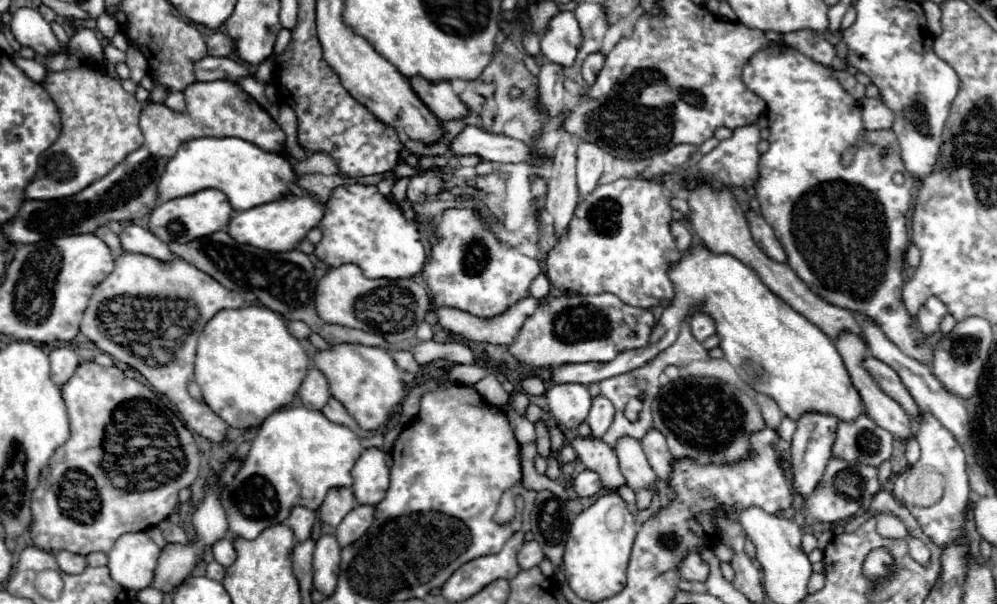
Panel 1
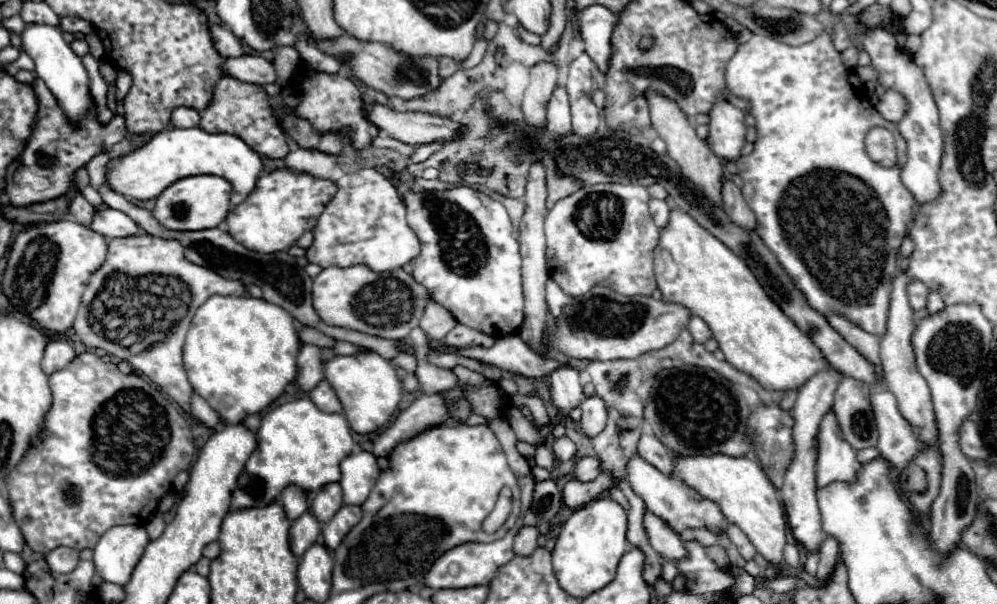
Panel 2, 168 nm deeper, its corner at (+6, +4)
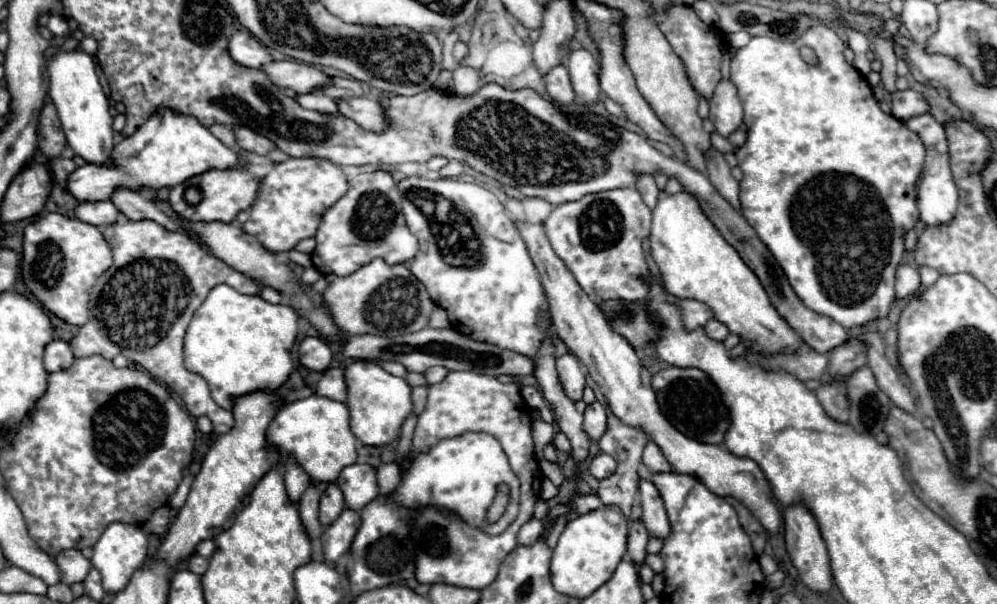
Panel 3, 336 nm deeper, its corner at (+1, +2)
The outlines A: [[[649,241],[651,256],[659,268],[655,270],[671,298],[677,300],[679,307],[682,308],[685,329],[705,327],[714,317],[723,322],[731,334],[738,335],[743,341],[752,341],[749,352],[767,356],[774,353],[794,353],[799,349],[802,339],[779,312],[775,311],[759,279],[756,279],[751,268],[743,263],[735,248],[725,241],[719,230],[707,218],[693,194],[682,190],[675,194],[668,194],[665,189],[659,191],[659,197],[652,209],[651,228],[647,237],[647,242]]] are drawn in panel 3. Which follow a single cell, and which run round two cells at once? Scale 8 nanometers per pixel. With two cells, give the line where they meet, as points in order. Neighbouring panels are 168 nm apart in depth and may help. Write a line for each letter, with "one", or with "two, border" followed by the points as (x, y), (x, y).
A: two, border (677, 300), (692, 298), (702, 301), (713, 312), (714, 316)

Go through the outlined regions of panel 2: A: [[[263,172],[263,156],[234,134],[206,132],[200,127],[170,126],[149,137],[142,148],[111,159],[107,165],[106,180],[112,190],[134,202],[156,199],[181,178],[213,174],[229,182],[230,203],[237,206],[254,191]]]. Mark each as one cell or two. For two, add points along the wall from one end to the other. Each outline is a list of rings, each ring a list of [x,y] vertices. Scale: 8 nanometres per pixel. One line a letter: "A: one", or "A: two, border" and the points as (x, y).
A: one

